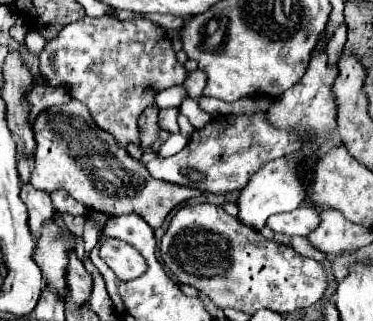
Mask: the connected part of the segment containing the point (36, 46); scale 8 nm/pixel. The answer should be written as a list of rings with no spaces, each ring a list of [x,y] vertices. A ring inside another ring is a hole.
[[[28,30],[24,46],[26,46],[34,56],[40,56],[40,52],[42,52],[44,46],[46,46],[46,40],[44,40],[40,34],[34,34],[34,30]]]

